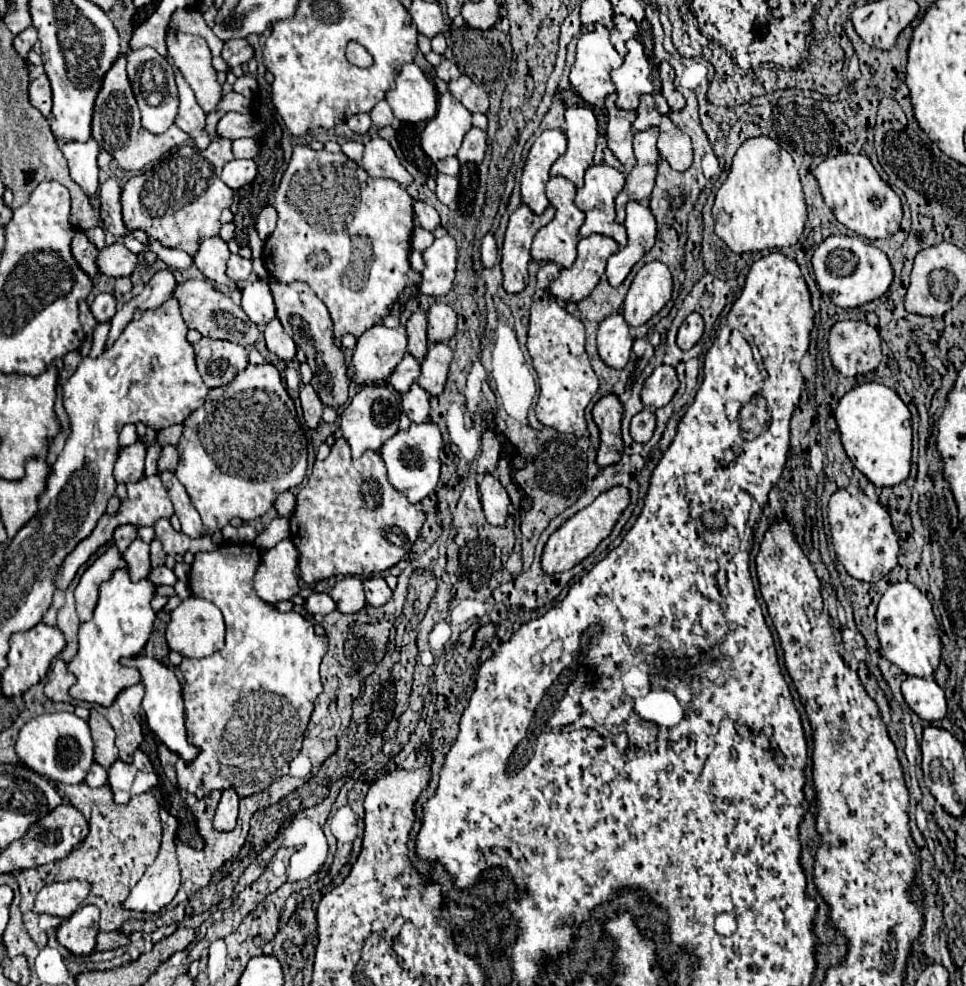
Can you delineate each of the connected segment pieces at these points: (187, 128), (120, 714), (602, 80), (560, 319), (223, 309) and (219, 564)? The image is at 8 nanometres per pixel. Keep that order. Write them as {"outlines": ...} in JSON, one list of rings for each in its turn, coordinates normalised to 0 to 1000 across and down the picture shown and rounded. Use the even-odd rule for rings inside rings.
{"outlines":[[[[181,70],[183,80],[183,92],[185,92],[185,109],[180,126],[187,132],[196,135],[206,151],[214,151],[218,145],[214,133],[212,133],[213,115],[206,109],[198,88],[189,82],[187,74]]],[[[142,693],[138,697],[127,699],[117,711],[117,715],[102,717],[102,721],[109,725],[109,729],[121,743],[119,756],[123,760],[123,770],[129,774],[136,774],[140,760],[148,752],[148,741],[146,741],[148,705],[150,705],[148,693]]],[[[616,25],[616,29],[612,33],[606,33],[599,38],[597,42],[597,52],[595,52],[595,64],[591,68],[589,74],[589,82],[595,90],[597,96],[604,98],[604,102],[608,102],[610,106],[626,113],[626,100],[630,94],[637,92],[637,86],[633,86],[633,78],[630,72],[637,66],[643,66],[645,58],[637,52],[637,48],[630,42],[630,31],[624,25]]],[[[564,267],[556,277],[556,291],[550,309],[550,328],[546,356],[552,364],[552,372],[558,382],[558,405],[556,405],[556,425],[581,439],[593,439],[597,443],[610,443],[606,429],[606,413],[620,395],[620,384],[616,382],[612,368],[606,358],[606,332],[599,324],[591,322],[583,311],[577,309],[575,301],[568,297],[570,285],[579,281],[579,269]]],[[[214,283],[187,285],[187,287],[183,287],[179,301],[185,305],[192,330],[196,334],[206,336],[210,342],[235,344],[235,346],[243,346],[252,352],[258,352],[264,348],[264,344],[268,340],[266,330],[262,326],[258,326],[258,322],[252,317],[252,313],[247,309],[243,309],[235,299],[231,299],[227,293],[223,293],[218,289],[218,285],[214,285]]],[[[231,553],[231,555],[227,555],[227,557],[218,559],[218,561],[202,561],[202,569],[198,571],[196,595],[198,595],[200,605],[208,605],[208,608],[214,608],[214,610],[223,612],[229,618],[231,628],[233,628],[233,636],[235,636],[233,654],[231,654],[229,660],[225,660],[225,662],[220,662],[216,666],[210,666],[210,668],[189,666],[189,670],[185,674],[187,683],[192,685],[192,693],[194,693],[194,695],[189,695],[194,743],[198,747],[198,754],[208,758],[208,764],[206,764],[206,768],[198,776],[189,776],[189,772],[183,772],[181,782],[183,782],[183,796],[185,796],[185,800],[192,800],[192,802],[200,804],[204,810],[210,810],[220,800],[229,800],[229,802],[231,800],[243,800],[247,808],[258,808],[258,806],[264,806],[264,804],[276,800],[289,788],[297,786],[299,784],[299,774],[312,762],[312,752],[314,752],[314,743],[318,739],[318,731],[322,727],[324,713],[326,713],[328,705],[334,701],[332,687],[330,687],[330,674],[332,674],[334,664],[339,662],[339,646],[330,646],[330,644],[326,646],[324,634],[320,634],[310,622],[305,622],[305,620],[289,622],[289,620],[285,620],[285,616],[281,616],[278,612],[268,608],[268,603],[262,599],[262,583],[264,583],[264,579],[268,575],[268,569],[270,569],[270,561],[268,561],[266,555],[260,555],[260,553]]]]}

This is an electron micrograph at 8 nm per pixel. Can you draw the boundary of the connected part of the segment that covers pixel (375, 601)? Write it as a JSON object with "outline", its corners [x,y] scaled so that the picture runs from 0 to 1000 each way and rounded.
{"outline":[[[384,585],[384,587],[376,589],[376,597],[378,597],[382,616],[394,616],[405,608],[405,597],[401,595],[396,585]]]}

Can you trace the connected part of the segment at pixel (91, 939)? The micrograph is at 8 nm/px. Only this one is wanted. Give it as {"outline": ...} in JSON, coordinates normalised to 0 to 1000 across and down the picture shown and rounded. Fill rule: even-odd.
{"outline":[[[88,918],[80,922],[73,930],[65,932],[65,936],[57,942],[59,956],[65,958],[71,967],[90,971],[98,962],[100,942],[102,940],[102,922],[98,918]]]}

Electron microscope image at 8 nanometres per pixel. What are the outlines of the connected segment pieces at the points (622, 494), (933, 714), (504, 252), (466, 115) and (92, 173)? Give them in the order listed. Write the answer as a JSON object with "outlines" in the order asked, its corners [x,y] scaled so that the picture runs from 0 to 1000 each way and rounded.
{"outlines":[[[[635,494],[620,502],[610,514],[595,520],[591,526],[587,526],[566,549],[564,559],[560,563],[560,577],[566,583],[575,583],[581,579],[587,579],[601,571],[610,561],[616,559],[616,555],[633,541],[635,532],[639,530],[645,516],[651,512],[651,498],[645,494]]],[[[939,687],[933,693],[933,703],[943,721],[958,731],[974,731],[980,723],[978,703],[966,689]]],[[[539,208],[527,220],[521,253],[519,253],[519,275],[521,275],[521,293],[525,297],[539,297],[546,289],[546,269],[550,265],[550,246],[560,224],[556,218]]],[[[467,92],[454,94],[452,115],[442,123],[436,135],[436,149],[448,163],[473,157],[483,131],[488,131],[488,115]]],[[[96,141],[90,145],[73,143],[73,147],[63,147],[63,153],[71,165],[73,182],[90,196],[92,202],[96,202],[100,196],[100,190],[102,190],[102,186],[100,186],[102,147]]]]}

